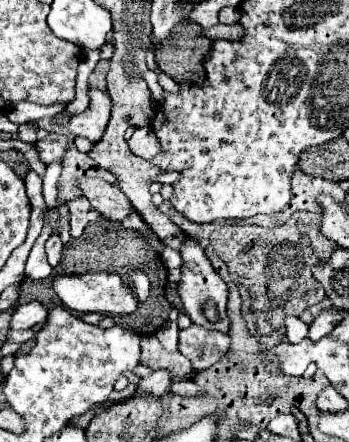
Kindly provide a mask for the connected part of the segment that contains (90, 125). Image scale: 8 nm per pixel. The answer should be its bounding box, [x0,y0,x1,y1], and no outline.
[69,86,111,142]

